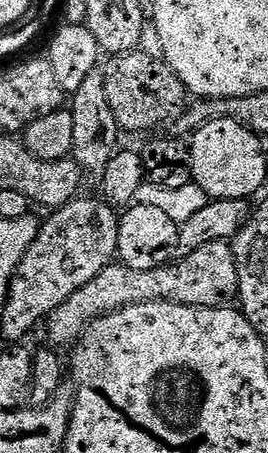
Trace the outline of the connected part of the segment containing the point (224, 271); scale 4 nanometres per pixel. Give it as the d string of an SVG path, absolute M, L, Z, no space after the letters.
M228 242L205 243L205 247L197 247L197 251L184 253L178 259L149 271L133 271L122 263L109 264L95 279L70 295L65 303L47 316L45 327L48 335L56 341L56 346L70 346L82 337L84 329L97 318L124 309L127 305L142 305L145 301L168 301L198 309L218 309L236 300L239 276Z

